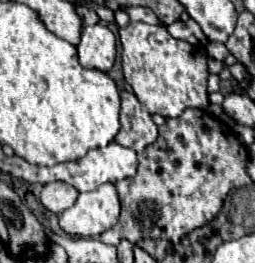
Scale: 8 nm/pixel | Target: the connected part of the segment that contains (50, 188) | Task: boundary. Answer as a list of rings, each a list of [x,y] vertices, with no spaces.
[[[54,181],[54,183],[46,183],[42,193],[40,193],[40,199],[42,199],[42,205],[52,211],[52,213],[62,213],[66,211],[68,207],[74,205],[78,197],[78,191],[68,185],[68,183],[62,183],[62,181]]]

